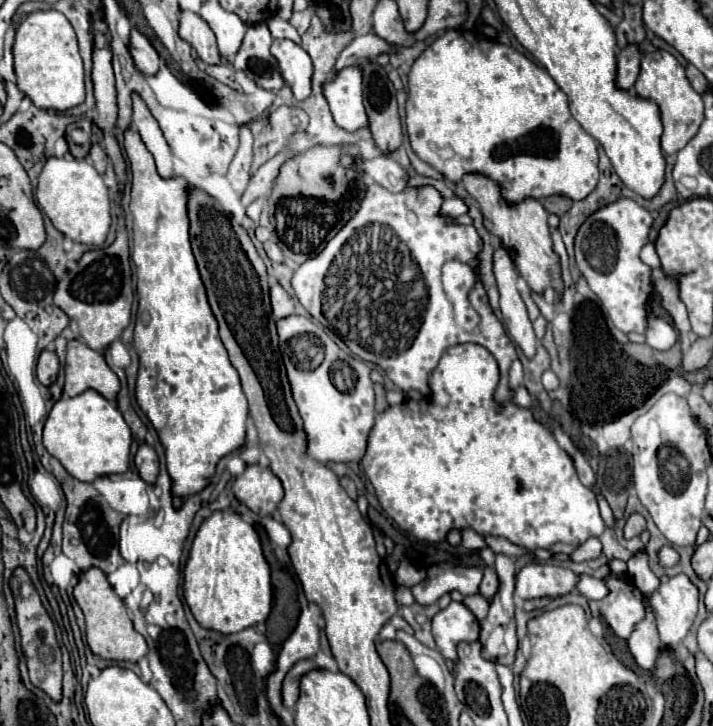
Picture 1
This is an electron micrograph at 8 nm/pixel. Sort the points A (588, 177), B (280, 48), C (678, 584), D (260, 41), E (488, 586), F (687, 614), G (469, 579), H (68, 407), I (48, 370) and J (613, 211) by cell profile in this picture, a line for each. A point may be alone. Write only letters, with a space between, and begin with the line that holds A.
A
B
C F
D
E
G
H
I
J

